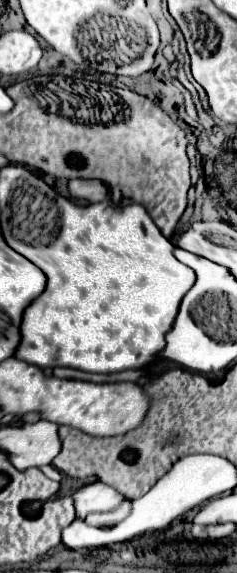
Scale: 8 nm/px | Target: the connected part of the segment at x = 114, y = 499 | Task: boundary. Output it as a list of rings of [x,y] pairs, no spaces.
[[[95,481],[78,489],[72,497],[75,499],[75,509],[79,519],[85,519],[85,515],[91,511],[113,511],[125,499],[121,493],[117,493],[113,487],[101,481]]]

